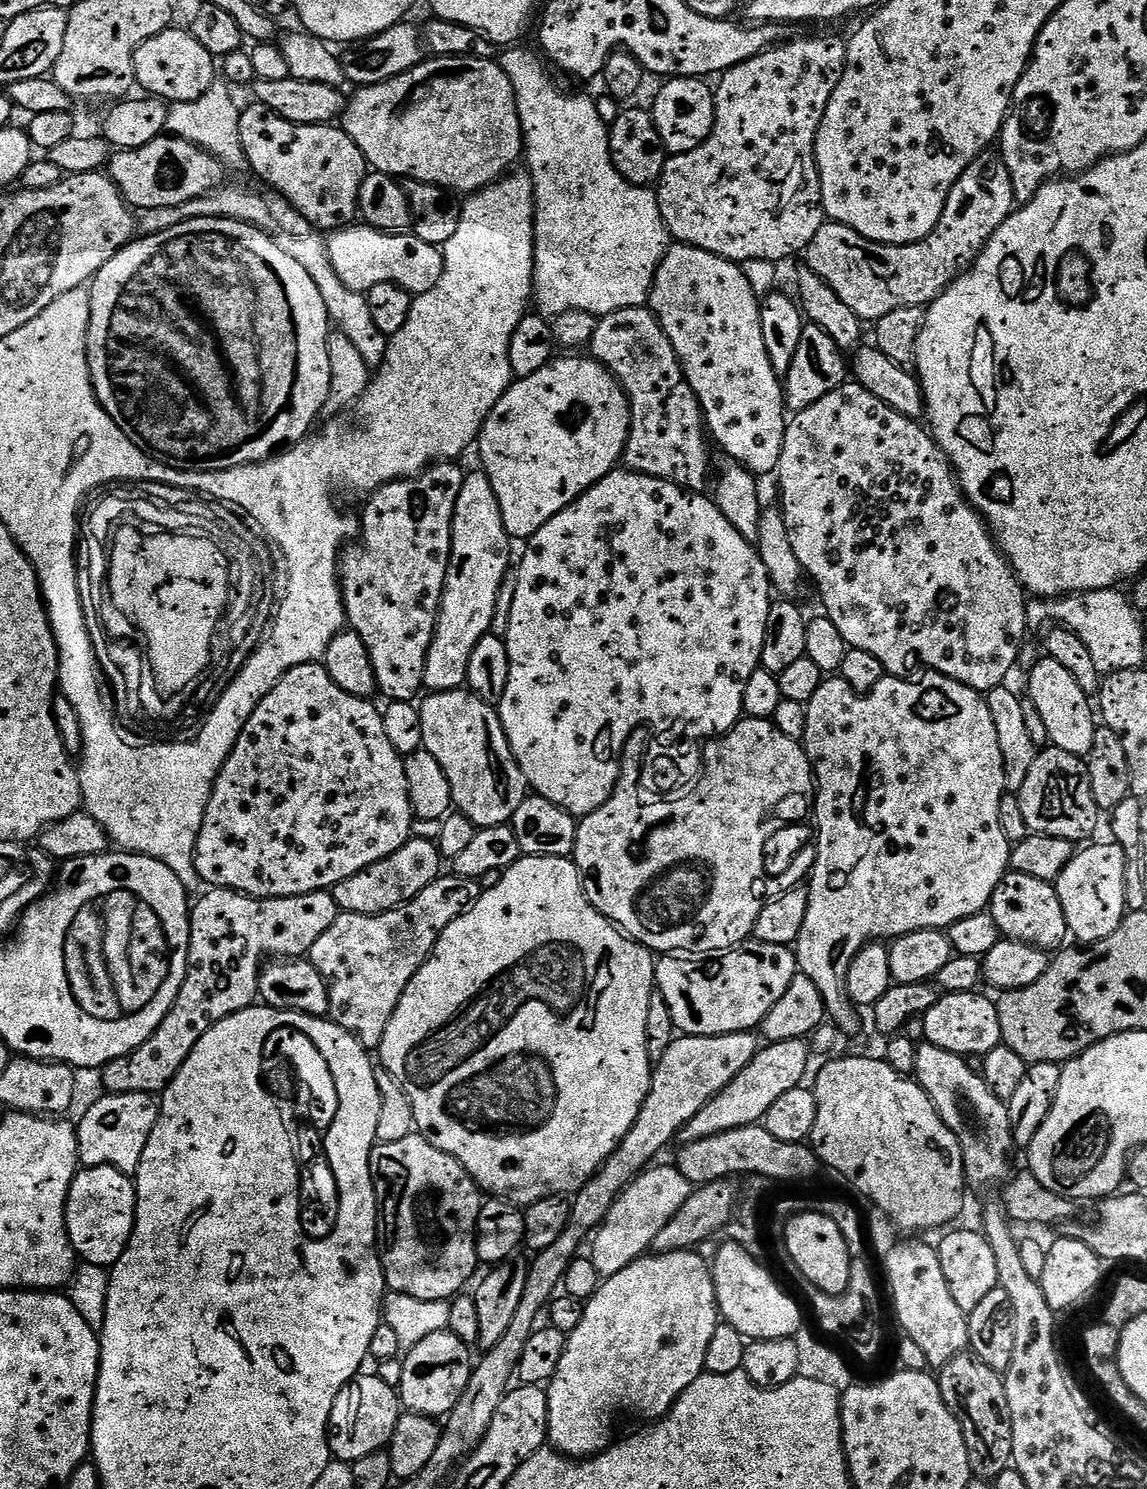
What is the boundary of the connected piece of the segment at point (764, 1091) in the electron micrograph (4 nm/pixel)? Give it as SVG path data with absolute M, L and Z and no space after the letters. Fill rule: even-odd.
M807 1039L765 1043L746 1066L746 1070L742 1070L742 1074L738 1074L738 1078L734 1078L730 1086L710 1098L710 1102L706 1102L706 1106L702 1106L702 1110L698 1110L694 1118L690 1118L690 1122L686 1122L678 1137L679 1143L686 1145L702 1138L714 1138L714 1134L722 1134L726 1130L760 1124L766 1110L770 1110L770 1106L774 1106L774 1102L778 1102L778 1098L786 1094L786 1090L794 1090L805 1083L808 1058L810 1059L810 1044Z

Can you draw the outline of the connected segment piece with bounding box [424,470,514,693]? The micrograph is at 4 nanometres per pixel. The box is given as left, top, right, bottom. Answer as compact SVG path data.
M483 470L469 471L458 493L452 523L452 549L448 573L444 583L444 597L440 600L440 614L436 617L436 633L426 658L424 688L429 693L455 692L465 687L470 666L470 654L483 636L492 631L492 619L498 602L498 590L509 575L508 559L512 556L513 541L502 522L498 494L490 486L490 478Z

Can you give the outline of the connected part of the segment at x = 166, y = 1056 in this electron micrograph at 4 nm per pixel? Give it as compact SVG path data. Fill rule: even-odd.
M209 887L208 893L201 898L200 901L193 903L190 908L190 942L188 943L188 965L186 966L186 978L182 982L182 986L178 990L178 998L174 1002L172 1009L166 1014L166 1018L162 1018L162 1022L158 1026L158 1030L154 1030L154 1034L150 1034L150 1038L146 1038L146 1042L142 1042L142 1046L138 1046L138 1050L134 1050L130 1054L126 1054L122 1058L114 1058L114 1062L104 1065L102 1075L104 1075L104 1089L108 1094L146 1094L155 1097L157 1094L163 1093L164 1089L170 1086L172 1079L178 1074L178 1070L182 1070L182 1066L186 1062L186 1058L190 1058L190 1054L194 1050L194 1046L198 1046L198 1042L202 1038L202 1034L214 1027L218 1022L222 1022L226 1018L230 1018L234 1014L238 1014L242 1010L253 1007L257 1003L258 993L260 991L260 973L262 965L265 963L264 956L272 956L268 958L304 958L307 957L308 951L314 946L314 942L318 942L318 938L322 938L322 934L326 934L326 930L330 930L330 926L334 926L337 916L340 915L340 907L334 902L331 891L311 892L310 894L302 894L301 896L291 896L290 898L270 898L269 900L260 900L257 896L246 896L243 892L235 892L229 888Z

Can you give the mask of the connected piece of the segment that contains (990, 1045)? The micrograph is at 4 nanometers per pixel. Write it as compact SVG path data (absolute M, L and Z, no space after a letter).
M983 991L954 994L953 992L941 995L934 1006L922 1017L924 1037L927 1043L938 1046L955 1056L965 1058L983 1058L990 1054L990 1050L998 1047L1002 1041L1002 1026L998 1026L998 1010L993 997L983 996Z

